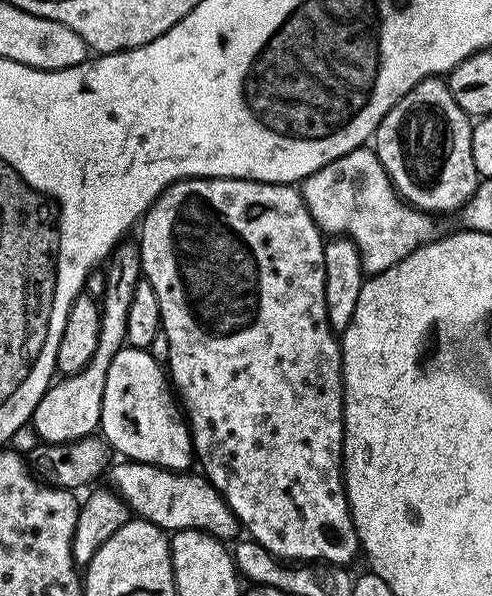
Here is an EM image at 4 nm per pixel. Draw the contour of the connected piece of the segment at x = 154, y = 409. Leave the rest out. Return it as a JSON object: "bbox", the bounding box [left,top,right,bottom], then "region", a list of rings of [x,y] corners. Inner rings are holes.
{"bbox":[100,346,196,472],"region":[[[123,346],[116,353],[116,357],[112,357],[112,365],[108,365],[108,381],[104,381],[100,435],[117,454],[118,451],[122,454],[119,456],[136,463],[150,463],[166,471],[189,472],[196,459],[194,443],[190,440],[190,424],[172,390],[171,380],[163,364],[153,360],[149,352],[141,347]]]}

